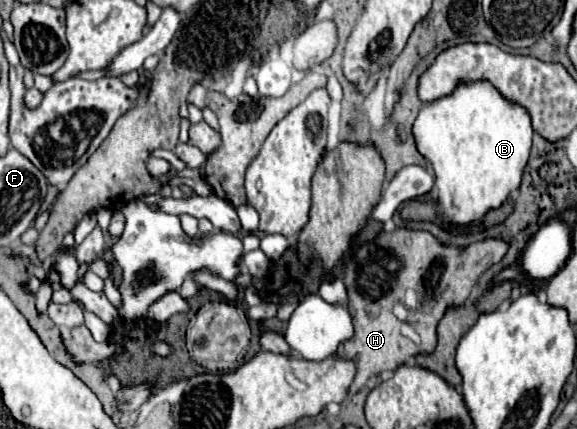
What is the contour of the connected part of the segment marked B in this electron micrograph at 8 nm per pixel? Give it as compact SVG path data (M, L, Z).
M481 80L481 82L461 84L455 88L451 96L439 98L431 104L423 104L413 124L413 134L415 134L419 152L433 166L437 202L439 202L443 222L453 226L475 226L483 220L483 216L489 210L499 208L509 198L509 194L521 186L523 170L531 150L533 128L525 108L505 100L495 90L495 86Z

